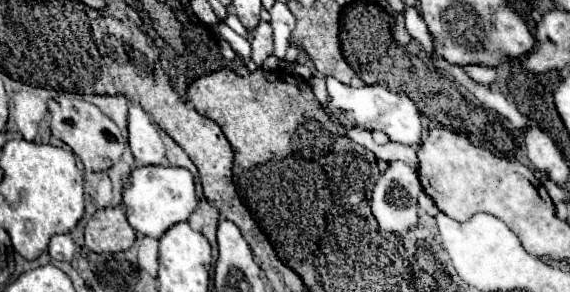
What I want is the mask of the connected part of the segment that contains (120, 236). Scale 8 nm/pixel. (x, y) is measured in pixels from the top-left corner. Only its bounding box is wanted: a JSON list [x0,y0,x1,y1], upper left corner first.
[86,207,136,253]

